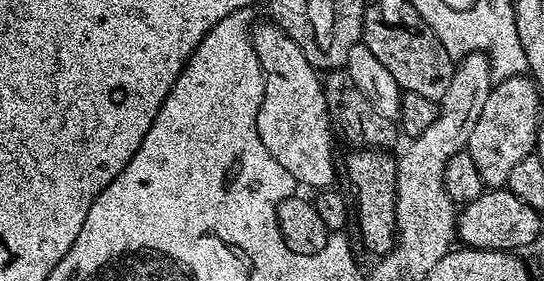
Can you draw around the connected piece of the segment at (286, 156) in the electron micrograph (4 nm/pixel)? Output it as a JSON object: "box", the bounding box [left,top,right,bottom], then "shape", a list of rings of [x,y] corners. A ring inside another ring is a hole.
{"box":[250,24,335,191],"shape":[[[255,24],[250,30],[250,42],[266,77],[266,90],[256,119],[258,134],[268,155],[292,175],[295,183],[311,185],[314,191],[323,190],[335,183],[334,161],[330,158],[332,126],[319,70],[310,65],[304,51],[279,25],[265,24]]]}

